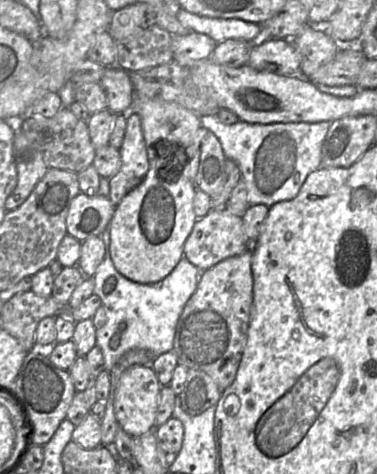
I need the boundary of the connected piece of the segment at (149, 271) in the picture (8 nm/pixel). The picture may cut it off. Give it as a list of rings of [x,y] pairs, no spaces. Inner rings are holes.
[[[134,93],[133,108],[141,119],[149,170],[144,180],[115,207],[110,221],[110,254],[116,270],[121,275],[133,282],[150,284],[163,280],[184,257],[184,243],[197,220],[193,208],[197,190],[196,175],[200,163],[196,133],[202,124],[199,115],[180,104],[163,99],[151,99],[143,94]],[[159,140],[164,140],[163,142],[168,145],[167,150],[155,149],[155,144]]]

